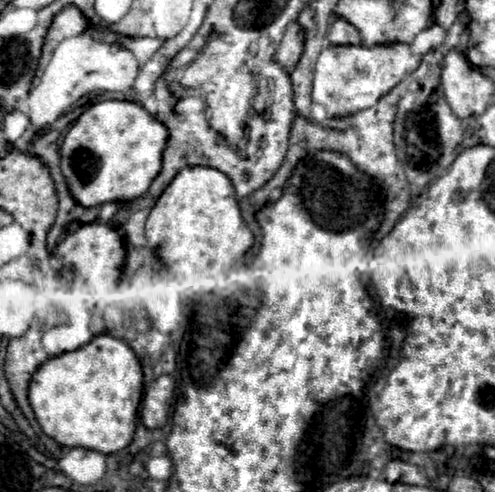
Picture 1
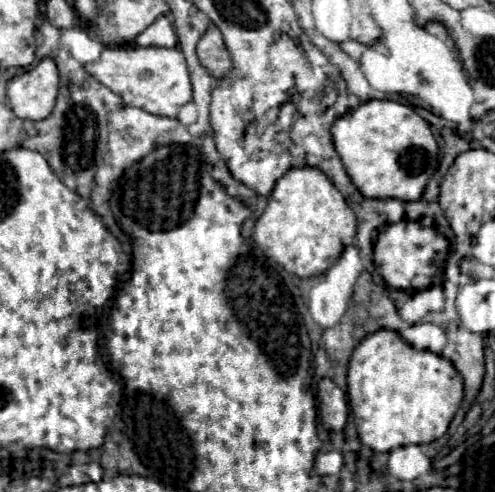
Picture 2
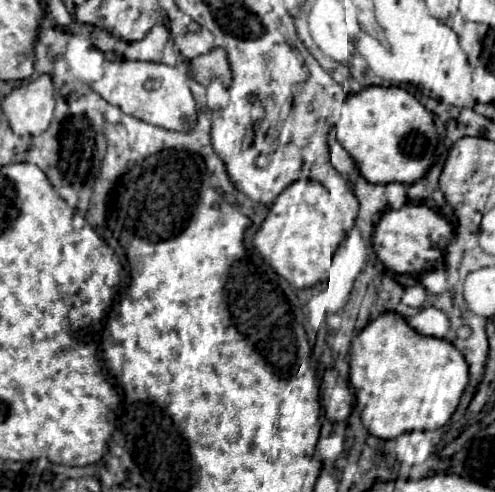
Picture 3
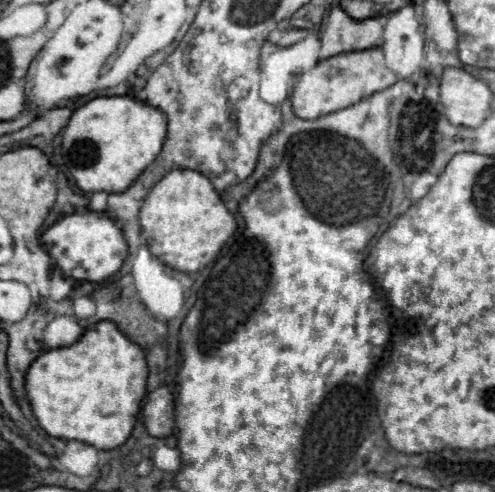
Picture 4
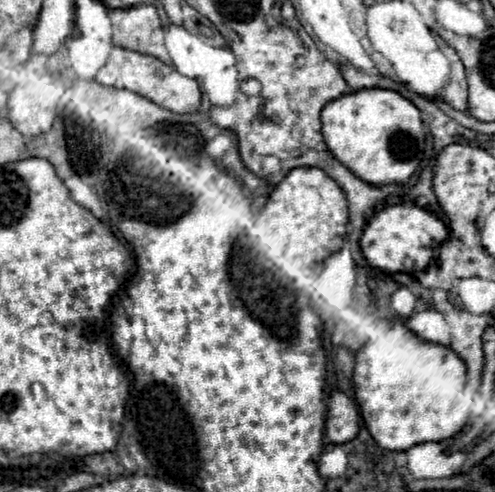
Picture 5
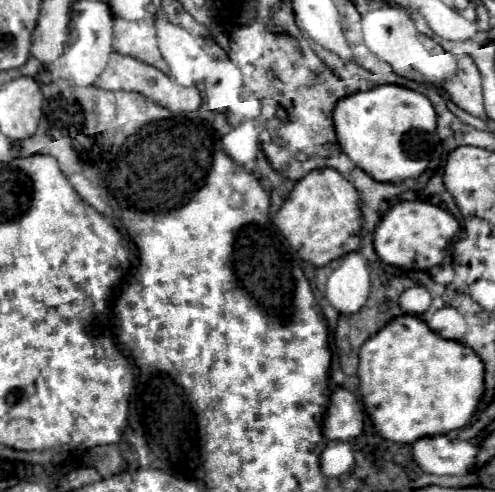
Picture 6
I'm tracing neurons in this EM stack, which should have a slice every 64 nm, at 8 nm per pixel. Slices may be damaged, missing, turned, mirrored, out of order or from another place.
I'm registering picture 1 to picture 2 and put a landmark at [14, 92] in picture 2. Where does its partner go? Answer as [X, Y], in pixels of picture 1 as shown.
[487, 91]

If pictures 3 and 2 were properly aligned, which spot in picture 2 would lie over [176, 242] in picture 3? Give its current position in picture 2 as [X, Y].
[178, 230]

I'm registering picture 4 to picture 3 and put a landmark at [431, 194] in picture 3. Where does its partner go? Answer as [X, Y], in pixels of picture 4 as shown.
[65, 206]

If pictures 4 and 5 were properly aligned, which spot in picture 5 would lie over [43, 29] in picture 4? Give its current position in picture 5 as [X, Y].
[446, 26]

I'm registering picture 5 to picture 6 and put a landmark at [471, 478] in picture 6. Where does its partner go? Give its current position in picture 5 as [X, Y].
[467, 483]

